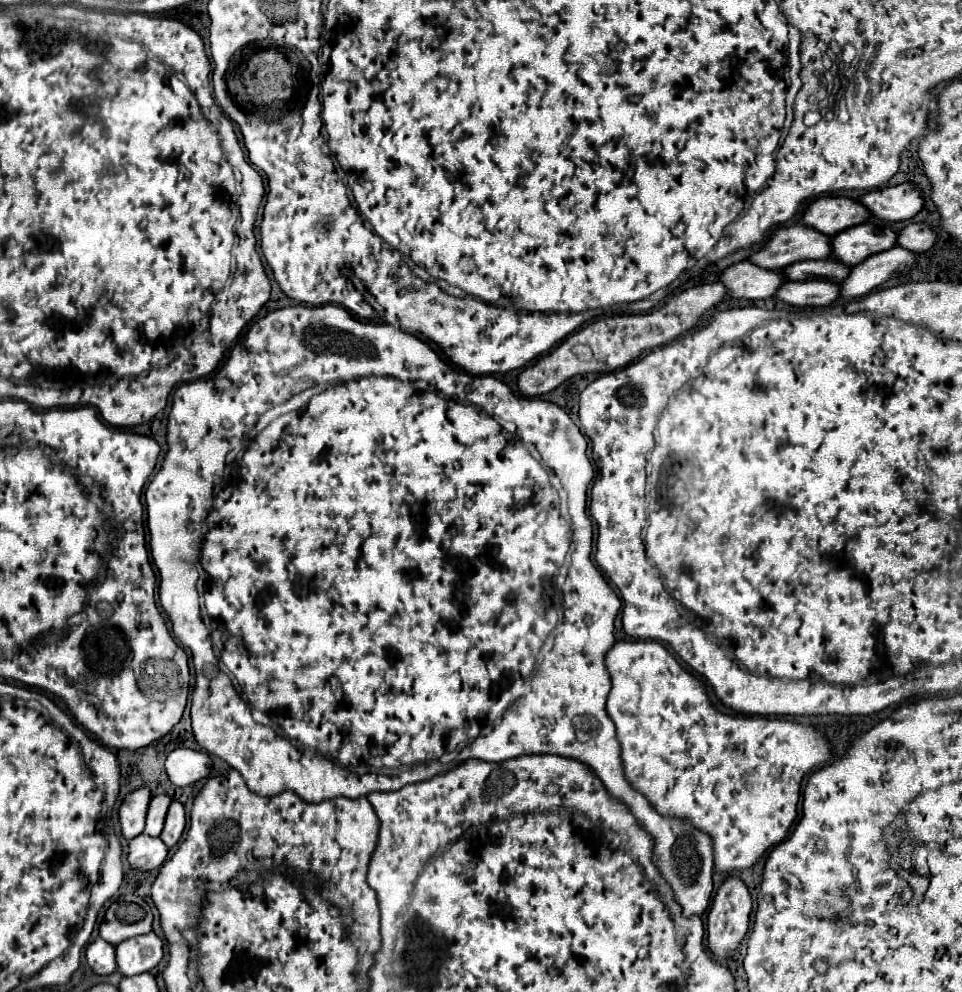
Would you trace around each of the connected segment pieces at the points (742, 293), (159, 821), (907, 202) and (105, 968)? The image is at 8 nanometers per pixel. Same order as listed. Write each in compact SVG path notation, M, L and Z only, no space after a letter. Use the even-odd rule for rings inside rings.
M745 260L725 268L719 276L719 282L727 288L731 298L759 300L773 296L785 278L777 270L765 270Z
M165 794L151 798L149 810L147 810L147 818L145 818L145 834L147 836L159 836L161 834L169 804L171 804L171 798L165 796Z
M915 184L879 188L863 194L859 202L871 212L871 216L887 222L909 220L923 208L923 198Z
M97 938L87 946L85 960L95 974L111 974L117 970L115 946L107 944L103 938Z

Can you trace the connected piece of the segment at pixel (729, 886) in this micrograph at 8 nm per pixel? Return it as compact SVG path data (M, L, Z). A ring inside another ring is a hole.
M729 878L723 882L723 886L719 888L719 892L713 900L709 916L707 916L707 942L709 942L709 950L713 952L715 958L729 958L741 946L745 934L749 932L751 904L753 902L751 902L745 882L741 882L739 878Z

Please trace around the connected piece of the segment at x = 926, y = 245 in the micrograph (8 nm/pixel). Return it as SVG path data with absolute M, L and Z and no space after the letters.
M907 224L897 236L897 246L919 254L927 252L935 244L935 240L937 234L927 224Z

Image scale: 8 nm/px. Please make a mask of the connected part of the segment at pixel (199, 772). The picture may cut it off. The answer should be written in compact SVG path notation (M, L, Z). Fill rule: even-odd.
M189 748L173 750L165 762L169 780L179 788L207 778L211 774L211 768L213 768L211 758L205 752L197 752Z

